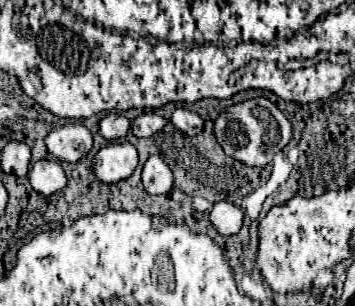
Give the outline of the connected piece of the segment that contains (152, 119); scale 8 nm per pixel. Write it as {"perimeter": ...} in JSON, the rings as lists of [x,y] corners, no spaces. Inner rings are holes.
{"perimeter":[[[144,112],[142,116],[138,116],[134,122],[132,122],[132,132],[136,136],[142,136],[142,138],[150,138],[154,136],[156,132],[160,132],[164,126],[166,126],[166,118],[156,114],[156,112]]]}

